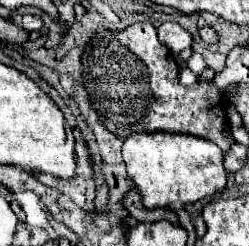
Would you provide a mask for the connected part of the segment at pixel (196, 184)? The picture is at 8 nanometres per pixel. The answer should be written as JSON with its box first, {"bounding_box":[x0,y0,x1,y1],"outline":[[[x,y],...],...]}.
{"bounding_box":[122,132,226,208],"outline":[[[134,132],[124,140],[122,146],[124,164],[128,176],[140,190],[146,208],[168,208],[172,204],[192,204],[206,196],[220,192],[226,186],[224,152],[192,134],[170,134],[170,132]]]}

